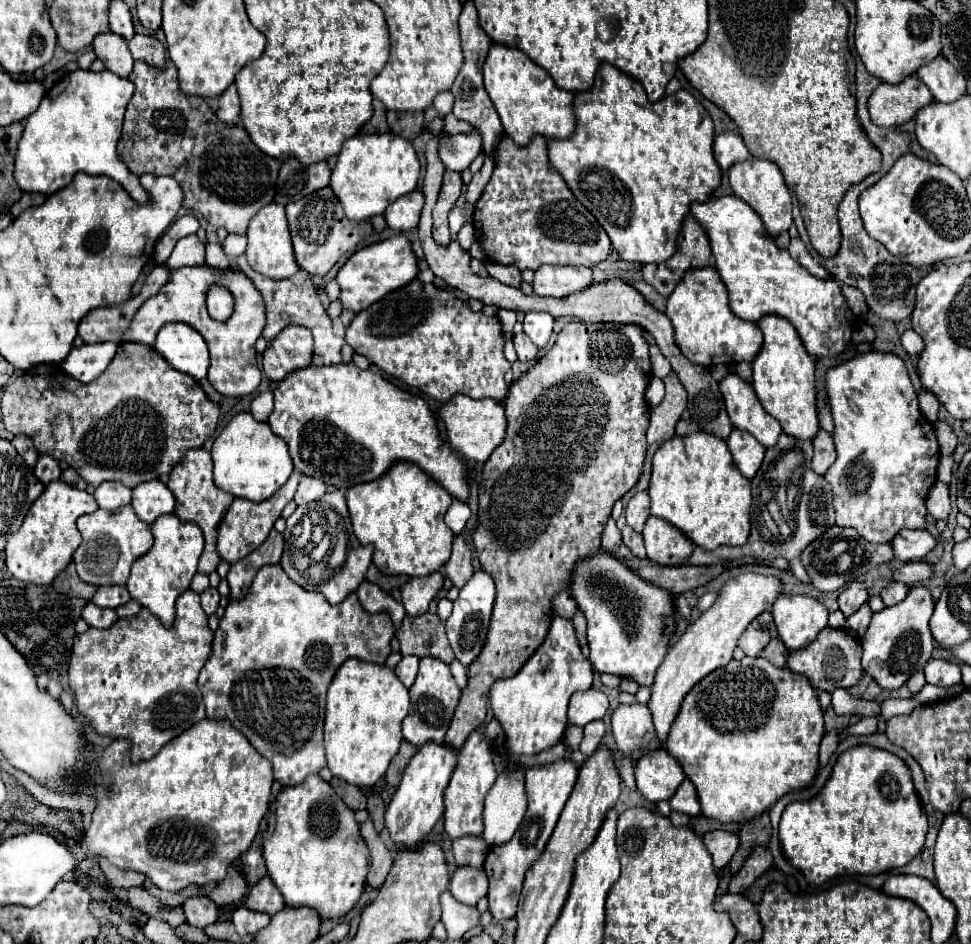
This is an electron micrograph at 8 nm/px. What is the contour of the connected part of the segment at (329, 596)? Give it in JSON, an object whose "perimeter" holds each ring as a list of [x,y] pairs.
{"perimeter":[[[372,545],[352,547],[350,553],[346,555],[346,561],[344,561],[342,569],[338,573],[334,573],[326,583],[312,585],[312,589],[324,593],[326,601],[330,601],[330,605],[342,603],[344,597],[348,593],[356,591],[358,585],[364,581],[366,571],[368,571],[368,567],[372,563],[372,553],[374,553]]]}

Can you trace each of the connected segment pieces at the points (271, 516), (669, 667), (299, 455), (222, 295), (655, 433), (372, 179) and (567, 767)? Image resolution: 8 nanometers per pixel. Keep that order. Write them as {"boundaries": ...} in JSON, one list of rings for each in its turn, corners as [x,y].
{"boundaries":[[[[294,469],[294,473],[290,475],[290,479],[282,485],[280,491],[276,491],[274,497],[266,499],[266,501],[260,501],[260,503],[254,503],[254,501],[248,501],[248,499],[234,499],[230,509],[226,511],[220,527],[218,527],[218,555],[228,561],[228,563],[234,563],[234,561],[240,561],[242,557],[246,557],[248,553],[252,553],[256,547],[260,547],[260,543],[268,537],[270,529],[274,527],[274,521],[280,517],[282,509],[294,499],[294,493],[296,493],[296,487],[298,487],[298,481],[300,481],[300,473]]],[[[742,573],[734,579],[728,579],[714,605],[704,611],[694,623],[688,625],[680,641],[668,651],[666,659],[656,671],[656,679],[652,685],[652,697],[648,701],[648,709],[654,719],[654,727],[658,733],[658,743],[666,741],[666,735],[670,731],[670,725],[680,709],[680,703],[684,695],[698,683],[702,677],[706,677],[710,671],[724,667],[732,659],[732,651],[742,635],[742,631],[766,609],[774,605],[774,601],[784,593],[782,581],[772,575],[758,575],[758,573]]],[[[354,363],[304,367],[288,373],[274,389],[274,409],[268,417],[268,425],[276,435],[280,435],[290,451],[294,467],[310,477],[322,479],[328,485],[352,487],[358,483],[368,483],[386,473],[386,469],[396,461],[410,461],[422,467],[438,485],[442,485],[450,495],[466,501],[466,461],[462,461],[448,443],[438,435],[436,419],[422,397],[414,397],[408,391],[398,389],[386,381],[380,373],[362,371]]],[[[214,285],[208,291],[206,305],[208,305],[208,313],[216,321],[226,321],[232,315],[232,311],[234,311],[234,297],[230,295],[230,291],[226,291],[226,287]]],[[[670,371],[664,377],[666,397],[664,401],[650,411],[650,427],[648,427],[648,443],[666,441],[674,435],[674,427],[686,407],[686,389],[678,381],[678,377]]],[[[384,133],[384,135],[358,135],[346,139],[338,155],[338,163],[332,171],[330,187],[342,203],[348,219],[364,221],[384,213],[394,199],[414,191],[418,187],[420,161],[410,141]]],[[[570,757],[558,759],[546,767],[532,767],[526,771],[528,809],[526,809],[524,821],[522,821],[520,829],[516,831],[516,835],[508,843],[490,849],[486,863],[484,863],[484,871],[490,879],[488,911],[492,913],[492,923],[502,923],[502,921],[516,917],[520,893],[522,893],[524,879],[526,879],[526,871],[542,855],[542,851],[544,851],[554,827],[556,827],[556,821],[558,821],[558,817],[560,817],[560,813],[562,813],[562,809],[572,793],[576,777],[578,777],[578,769],[570,761]]]]}

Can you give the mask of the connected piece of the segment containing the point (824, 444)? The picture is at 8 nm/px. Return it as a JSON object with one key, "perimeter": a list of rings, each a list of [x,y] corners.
{"perimeter":[[[818,431],[818,435],[814,437],[814,459],[812,459],[812,467],[816,473],[824,475],[826,469],[834,463],[836,459],[836,447],[834,447],[834,439],[830,433],[826,431]]]}

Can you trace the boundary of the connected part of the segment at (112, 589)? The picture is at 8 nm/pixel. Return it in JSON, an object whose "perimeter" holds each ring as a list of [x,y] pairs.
{"perimeter":[[[102,585],[102,587],[98,587],[92,601],[98,607],[114,609],[114,607],[124,605],[126,601],[130,601],[130,593],[128,593],[128,589],[124,585]]]}

